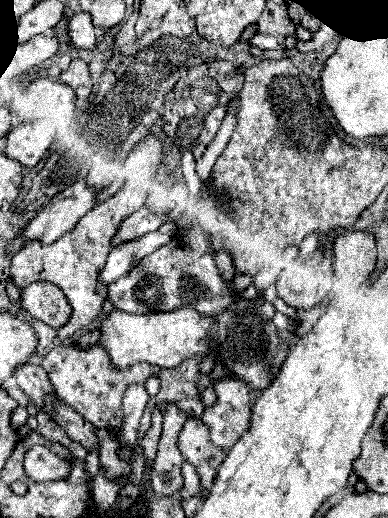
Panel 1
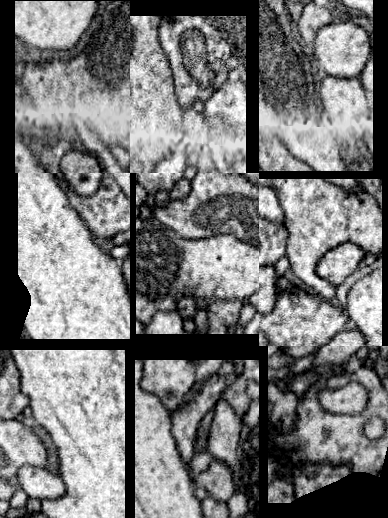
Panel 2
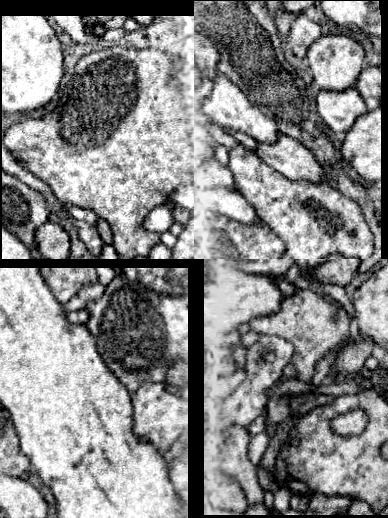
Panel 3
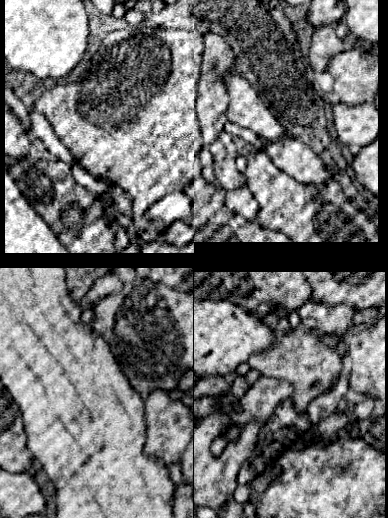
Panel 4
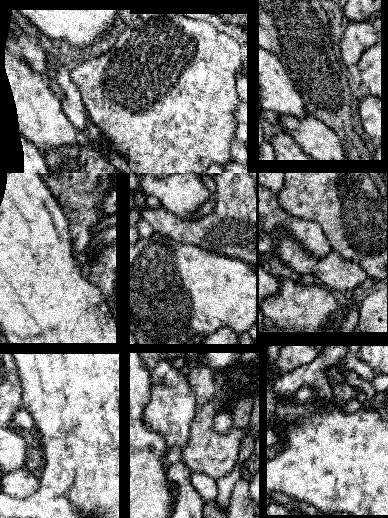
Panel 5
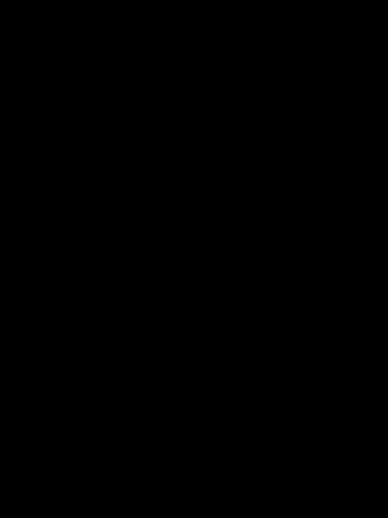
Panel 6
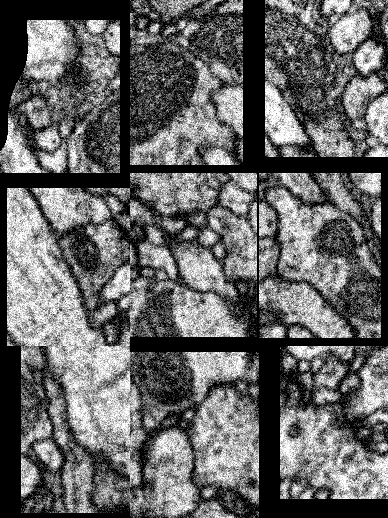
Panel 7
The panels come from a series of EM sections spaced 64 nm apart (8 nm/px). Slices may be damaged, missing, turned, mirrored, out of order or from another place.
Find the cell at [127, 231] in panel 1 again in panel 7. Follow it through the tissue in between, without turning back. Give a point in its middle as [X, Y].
[231, 197]

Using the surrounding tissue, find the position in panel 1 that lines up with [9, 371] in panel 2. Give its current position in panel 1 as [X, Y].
[374, 439]

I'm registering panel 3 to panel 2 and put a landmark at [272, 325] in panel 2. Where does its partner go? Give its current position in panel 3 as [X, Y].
[284, 332]

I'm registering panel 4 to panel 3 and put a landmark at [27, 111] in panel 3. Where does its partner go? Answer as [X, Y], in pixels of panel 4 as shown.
[54, 85]

